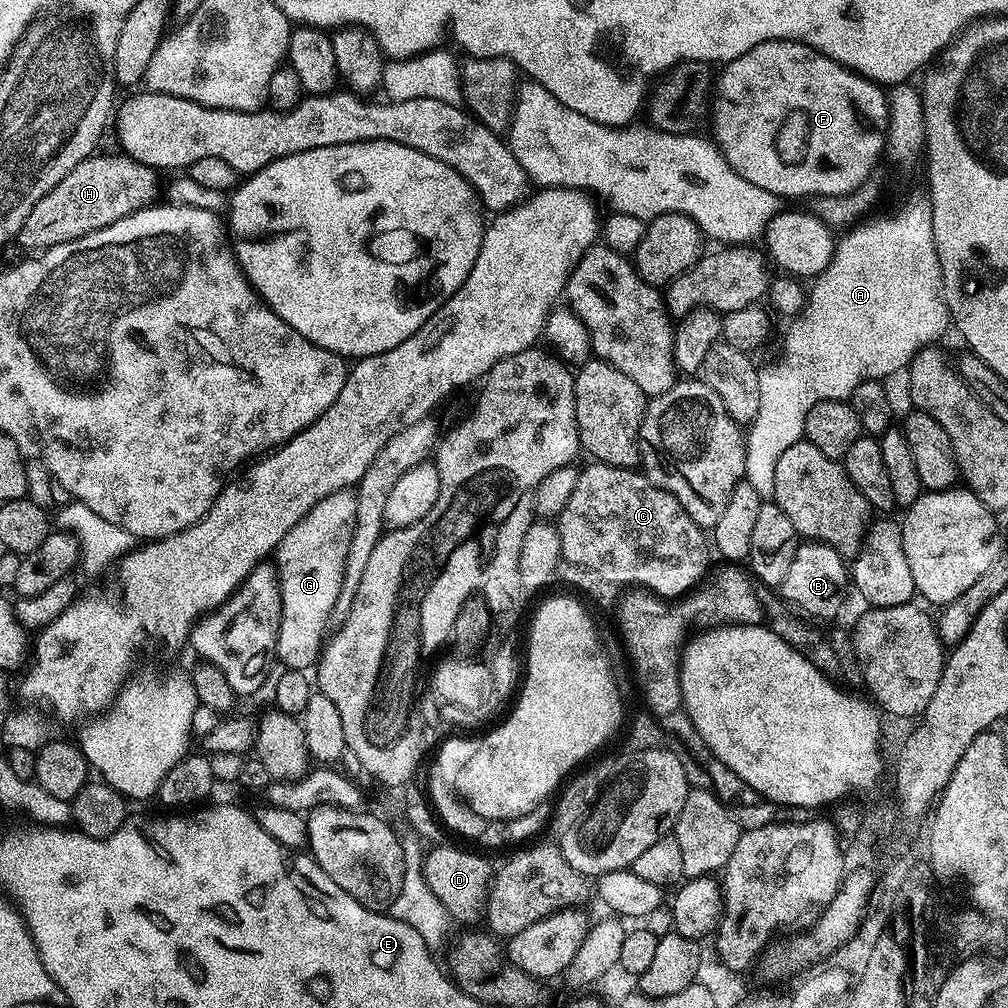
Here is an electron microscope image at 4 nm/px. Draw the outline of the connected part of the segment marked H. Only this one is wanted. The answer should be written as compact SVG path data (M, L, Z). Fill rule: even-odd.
M93 154L78 162L78 166L74 166L74 170L70 170L70 174L46 194L34 210L30 210L30 218L22 222L15 243L21 244L28 254L39 254L62 242L77 240L94 230L110 226L139 208L149 207L153 203L152 191L156 188L157 173L125 154L118 156L114 160L103 160L100 154Z

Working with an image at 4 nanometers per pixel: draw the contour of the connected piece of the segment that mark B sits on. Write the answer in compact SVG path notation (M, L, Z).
M805 539L797 543L794 562L790 562L790 570L778 586L778 592L793 609L809 617L836 616L844 604L844 595L850 592L849 561L834 546L821 540Z

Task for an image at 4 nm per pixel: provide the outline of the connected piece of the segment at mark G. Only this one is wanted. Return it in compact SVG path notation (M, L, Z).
M355 495L322 498L276 548L274 567L280 581L280 629L275 659L281 660L284 668L311 669L311 664L313 667L322 654L324 630L330 626L330 610L342 588L346 550L350 550L350 537L354 535L355 513Z

